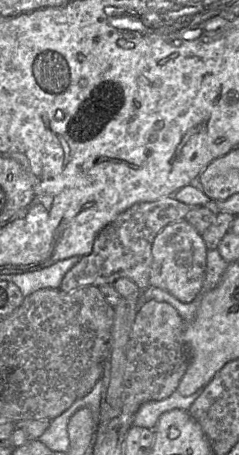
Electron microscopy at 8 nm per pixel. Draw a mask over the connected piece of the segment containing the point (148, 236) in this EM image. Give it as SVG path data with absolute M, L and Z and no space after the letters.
M166 196L139 202L120 213L96 236L91 253L80 258L62 279L60 289L72 292L84 286L112 285L119 278L129 278L140 290L148 289L152 267L152 245L156 235L168 224L185 219L191 206Z

